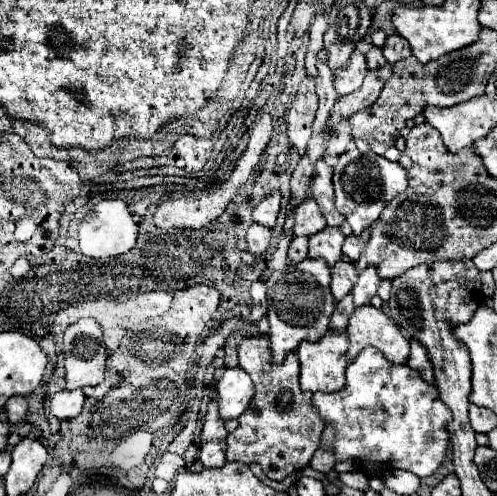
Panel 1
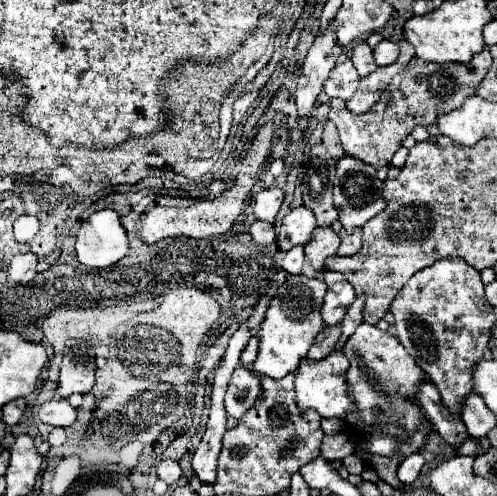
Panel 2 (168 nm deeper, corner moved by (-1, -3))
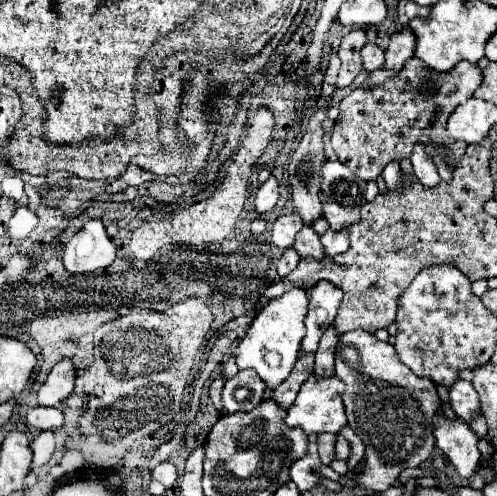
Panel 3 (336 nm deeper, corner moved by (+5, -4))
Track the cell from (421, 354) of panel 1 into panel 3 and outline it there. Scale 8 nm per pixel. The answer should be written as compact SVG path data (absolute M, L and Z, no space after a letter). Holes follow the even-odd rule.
M437 414L433 420L435 446L445 452L449 462L457 468L463 478L469 478L473 470L479 466L479 450L477 436L461 418L449 420L445 414Z

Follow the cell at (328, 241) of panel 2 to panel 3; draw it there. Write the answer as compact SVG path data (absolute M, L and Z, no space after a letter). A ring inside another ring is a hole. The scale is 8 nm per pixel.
M303 226L297 234L297 240L295 240L295 250L299 256L311 256L311 258L323 258L325 256L325 250L323 250L323 244L319 240L319 234L311 228L311 226Z

